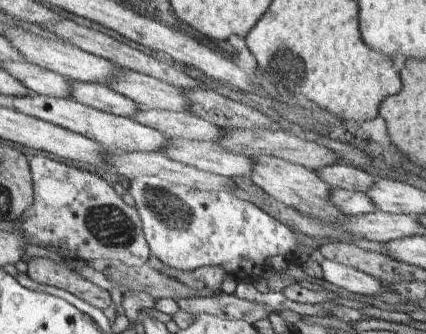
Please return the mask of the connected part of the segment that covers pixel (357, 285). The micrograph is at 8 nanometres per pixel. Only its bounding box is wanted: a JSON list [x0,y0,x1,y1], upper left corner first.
[320,259,388,296]

